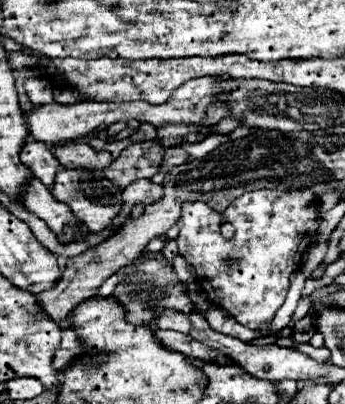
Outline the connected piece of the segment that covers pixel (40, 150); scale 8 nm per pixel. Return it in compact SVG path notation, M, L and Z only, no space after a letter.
M40 141L26 143L20 153L20 159L24 161L24 165L28 165L32 169L34 177L38 177L48 189L52 189L52 181L60 169L60 163L48 151L46 143L40 143Z

